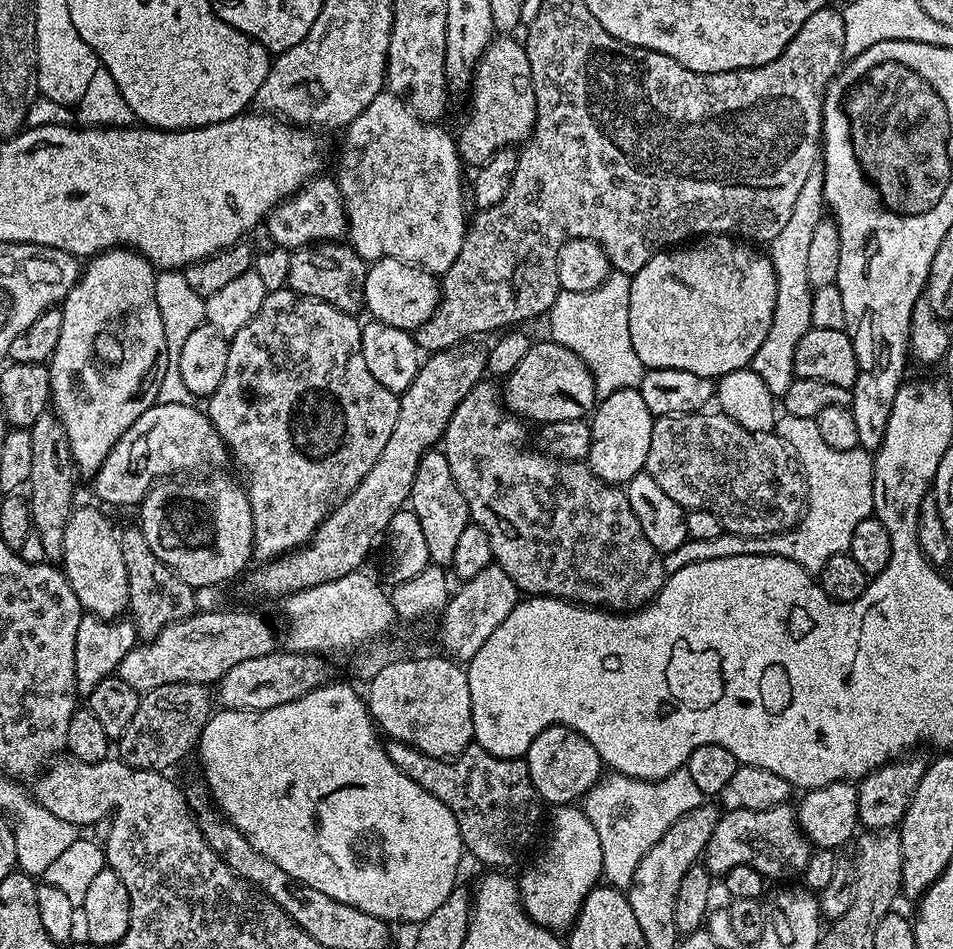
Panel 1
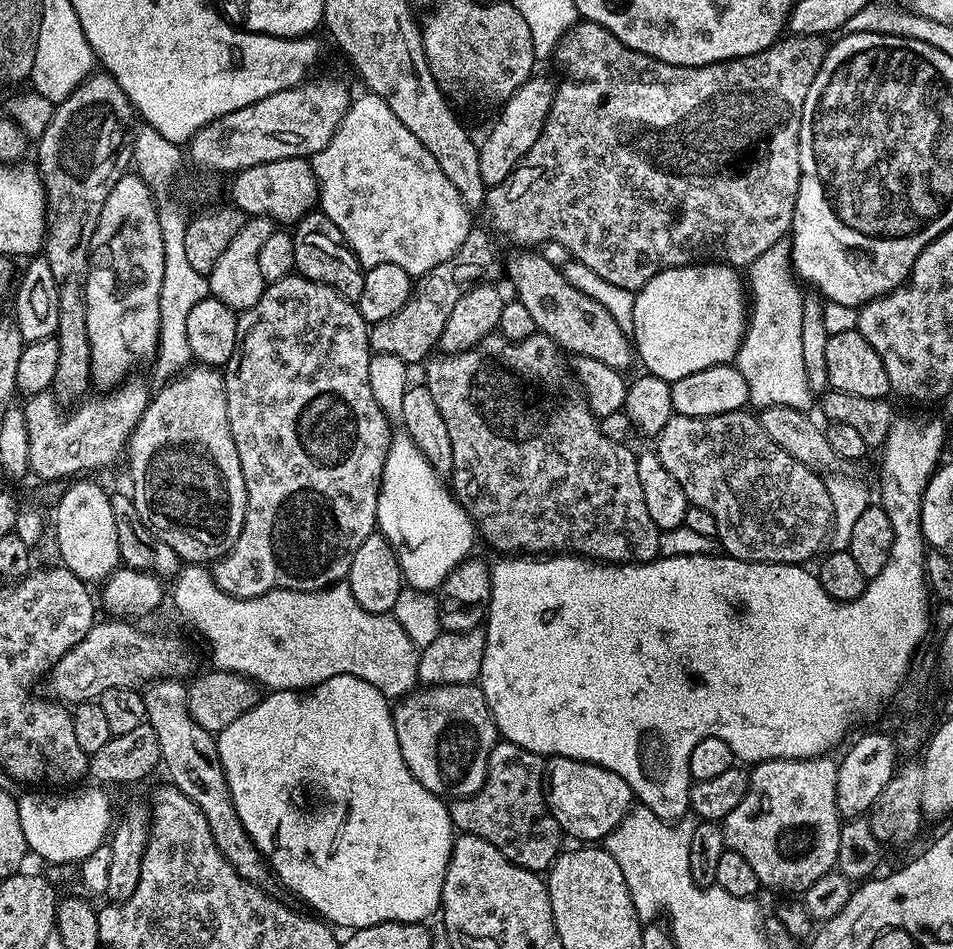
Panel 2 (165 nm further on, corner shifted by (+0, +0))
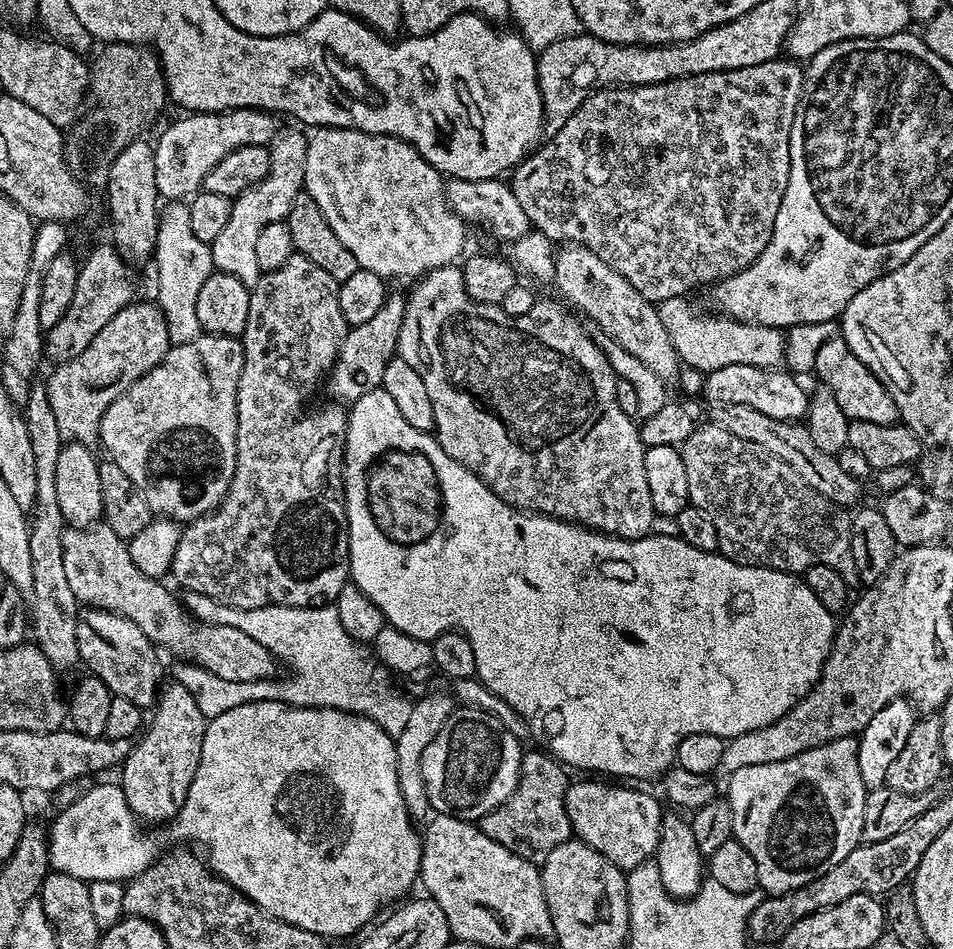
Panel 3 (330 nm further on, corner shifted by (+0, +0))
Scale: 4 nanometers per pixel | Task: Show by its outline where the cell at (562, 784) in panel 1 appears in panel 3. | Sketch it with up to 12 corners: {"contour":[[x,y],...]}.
{"contour":[[573,779],[573,837],[627,870],[660,841],[661,801],[640,786]]}

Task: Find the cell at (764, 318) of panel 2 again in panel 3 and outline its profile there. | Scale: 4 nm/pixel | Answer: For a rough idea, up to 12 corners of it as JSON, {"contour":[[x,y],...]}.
{"contour":[[681,296],[657,303],[681,363],[779,367],[785,333],[723,314]]}

